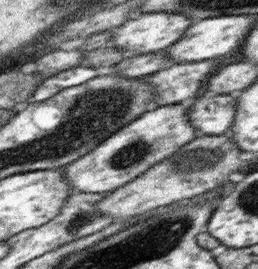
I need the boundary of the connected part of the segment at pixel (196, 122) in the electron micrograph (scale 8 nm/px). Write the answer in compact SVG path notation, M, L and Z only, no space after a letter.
M202 94L188 104L188 120L199 135L220 135L234 123L236 94Z

